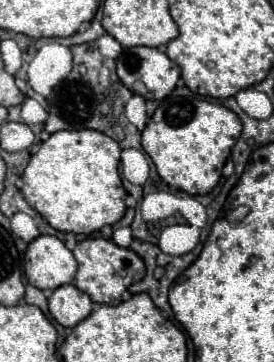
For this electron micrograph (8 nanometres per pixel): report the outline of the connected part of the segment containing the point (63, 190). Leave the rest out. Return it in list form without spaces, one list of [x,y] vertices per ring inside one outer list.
[[[59,130],[31,156],[23,172],[23,196],[55,230],[91,234],[123,218],[125,188],[119,176],[121,148],[97,130]]]

